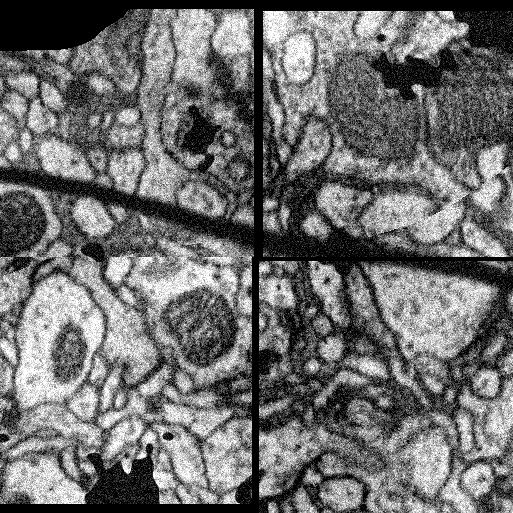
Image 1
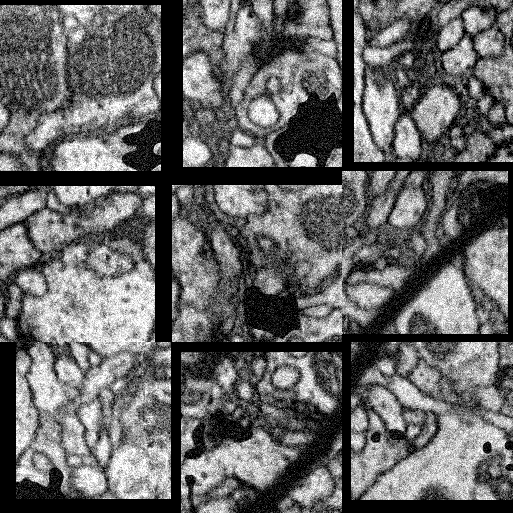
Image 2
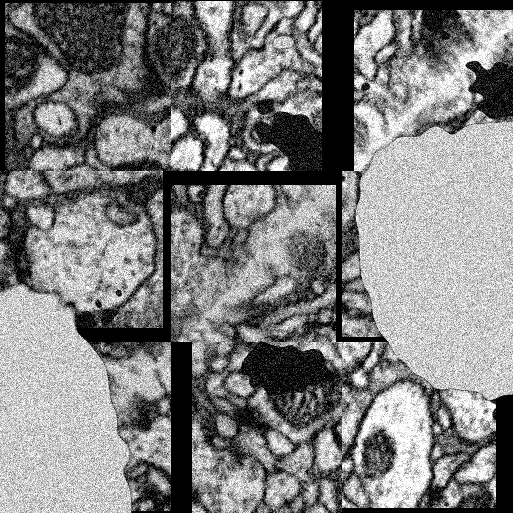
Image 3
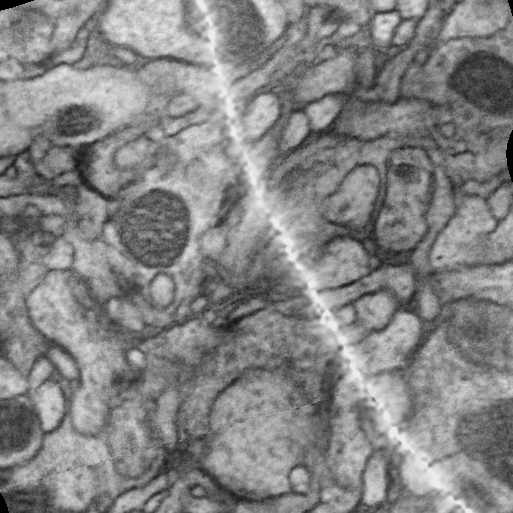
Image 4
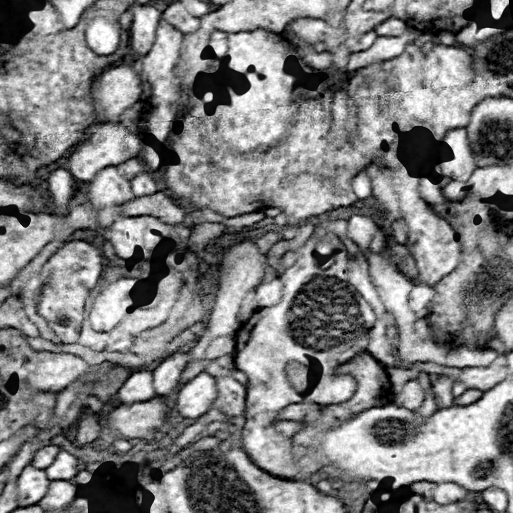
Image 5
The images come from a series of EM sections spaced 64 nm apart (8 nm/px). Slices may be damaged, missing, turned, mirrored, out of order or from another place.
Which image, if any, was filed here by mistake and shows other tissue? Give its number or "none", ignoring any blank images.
none

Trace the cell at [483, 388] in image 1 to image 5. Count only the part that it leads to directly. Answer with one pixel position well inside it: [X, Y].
[311, 30]

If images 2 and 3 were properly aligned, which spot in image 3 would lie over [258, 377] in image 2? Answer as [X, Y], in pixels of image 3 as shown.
[213, 376]

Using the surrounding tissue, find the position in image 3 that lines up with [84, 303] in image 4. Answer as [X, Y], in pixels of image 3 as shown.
[231, 461]

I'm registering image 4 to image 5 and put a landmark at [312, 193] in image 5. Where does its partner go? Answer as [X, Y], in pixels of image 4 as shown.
[184, 346]

